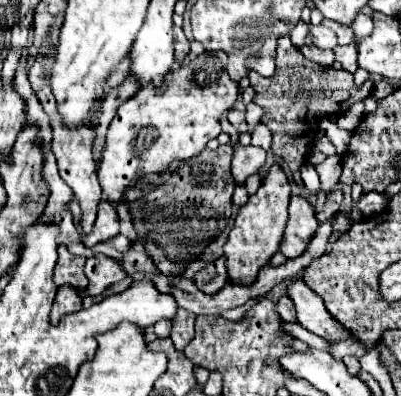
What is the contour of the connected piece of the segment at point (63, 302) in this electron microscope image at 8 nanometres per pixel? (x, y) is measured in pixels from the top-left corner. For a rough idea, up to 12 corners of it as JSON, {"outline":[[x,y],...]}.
{"outline":[[61,285],[51,321],[83,307],[81,295],[71,285]]}

